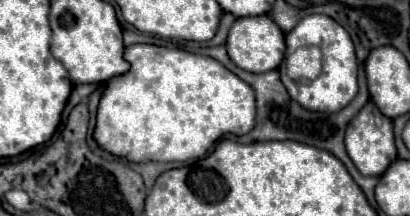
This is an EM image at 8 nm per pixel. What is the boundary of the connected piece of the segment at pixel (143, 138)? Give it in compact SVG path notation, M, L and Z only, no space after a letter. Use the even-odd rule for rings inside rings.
M133 44L125 48L131 70L107 82L97 110L97 144L129 162L185 162L203 158L225 134L243 136L255 126L255 92L209 56L179 48Z

